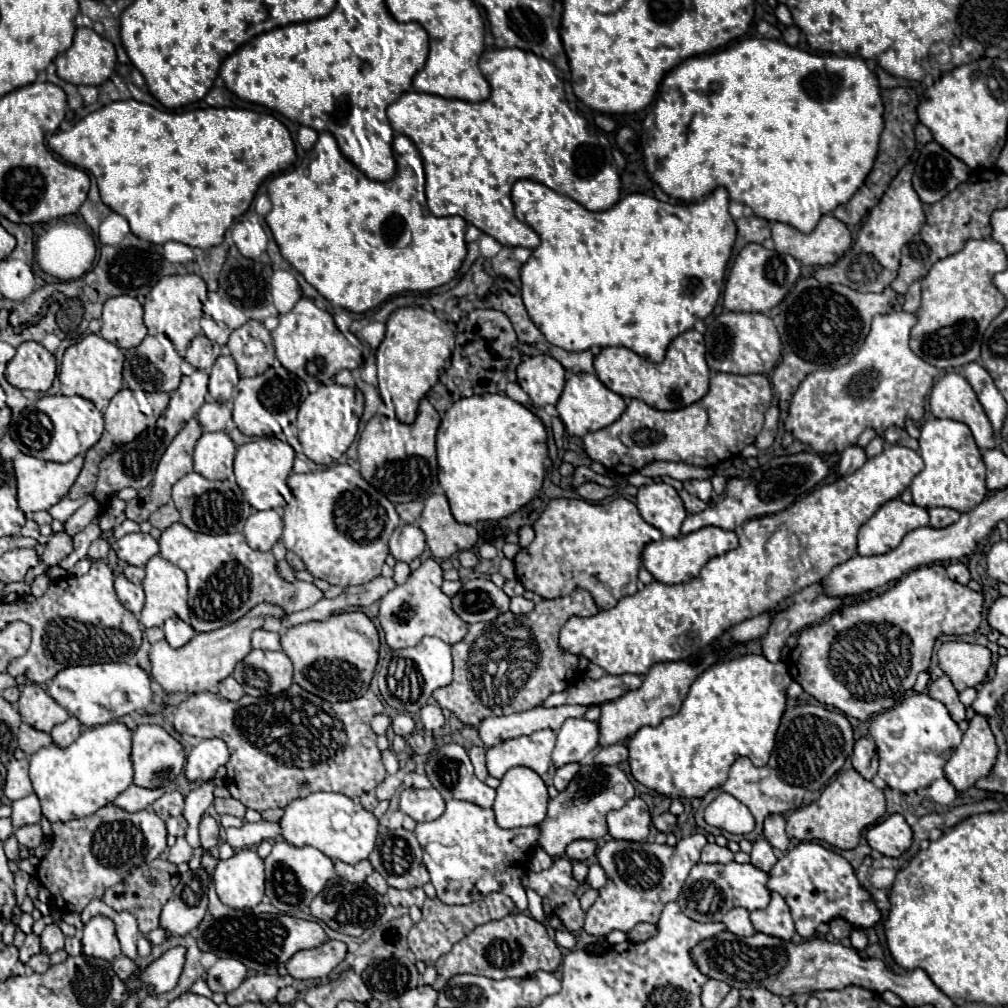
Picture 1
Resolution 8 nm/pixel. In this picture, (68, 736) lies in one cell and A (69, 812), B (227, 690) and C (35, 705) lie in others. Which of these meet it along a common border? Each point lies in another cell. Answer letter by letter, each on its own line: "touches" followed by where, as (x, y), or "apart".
A: touches (70, 744)
B: apart
C: touches (59, 723)

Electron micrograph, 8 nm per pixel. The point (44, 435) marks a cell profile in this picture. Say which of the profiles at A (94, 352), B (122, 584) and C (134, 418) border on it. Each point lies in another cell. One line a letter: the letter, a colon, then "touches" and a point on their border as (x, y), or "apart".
A: touches (83, 397)
B: apart
C: touches (100, 436)

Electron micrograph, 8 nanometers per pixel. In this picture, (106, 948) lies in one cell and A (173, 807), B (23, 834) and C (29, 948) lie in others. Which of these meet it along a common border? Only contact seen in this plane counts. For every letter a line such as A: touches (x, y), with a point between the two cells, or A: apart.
A: apart
B: apart
C: apart

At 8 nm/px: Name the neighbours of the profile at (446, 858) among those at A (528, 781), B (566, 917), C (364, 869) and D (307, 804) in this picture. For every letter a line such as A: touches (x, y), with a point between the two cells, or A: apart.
A: touches (509, 828)
B: touches (521, 881)
C: apart
D: apart

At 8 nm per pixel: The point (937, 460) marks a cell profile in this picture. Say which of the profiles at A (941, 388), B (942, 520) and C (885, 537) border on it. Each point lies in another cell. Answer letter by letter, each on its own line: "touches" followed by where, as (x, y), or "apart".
A: touches (964, 423)
B: touches (946, 507)
C: touches (919, 505)

